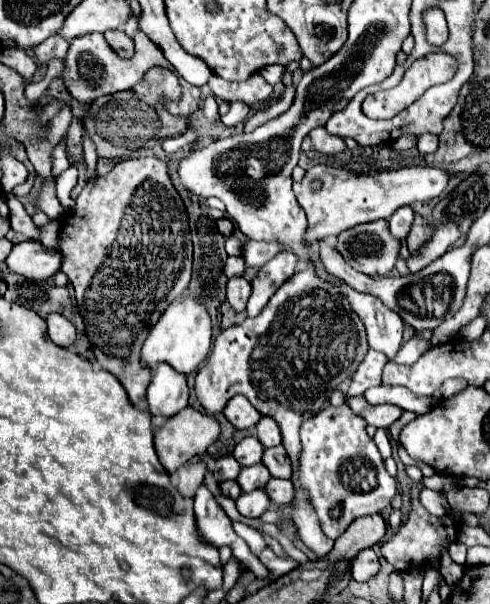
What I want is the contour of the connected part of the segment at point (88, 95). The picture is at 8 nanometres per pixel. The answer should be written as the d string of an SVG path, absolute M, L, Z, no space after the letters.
M137 32L135 42L137 42L137 48L135 48L133 57L129 60L121 60L109 48L103 34L85 34L85 36L79 36L77 40L71 40L71 46L69 46L69 52L65 58L65 68L63 68L63 82L65 82L67 90L73 94L73 98L89 104L99 96L129 90L135 84L139 84L141 78L145 76L145 72L153 66L163 66L171 72L176 71L173 64L169 64L167 58L163 56L161 48L157 44L153 44L149 38L145 38L143 32Z

